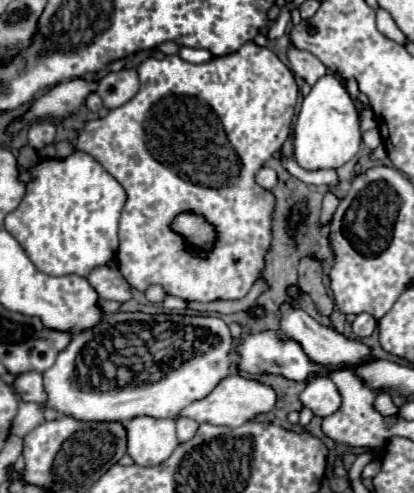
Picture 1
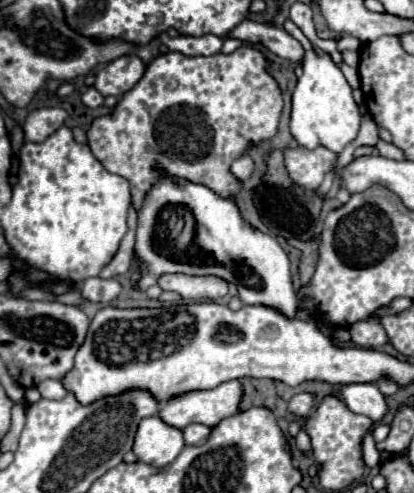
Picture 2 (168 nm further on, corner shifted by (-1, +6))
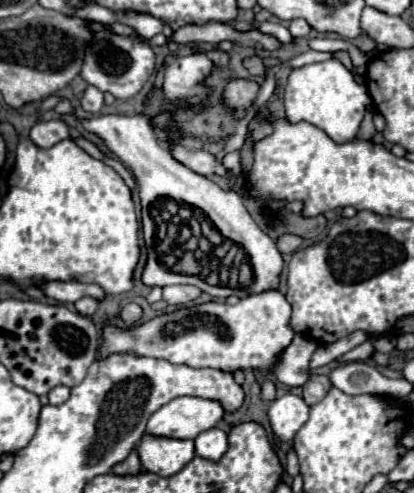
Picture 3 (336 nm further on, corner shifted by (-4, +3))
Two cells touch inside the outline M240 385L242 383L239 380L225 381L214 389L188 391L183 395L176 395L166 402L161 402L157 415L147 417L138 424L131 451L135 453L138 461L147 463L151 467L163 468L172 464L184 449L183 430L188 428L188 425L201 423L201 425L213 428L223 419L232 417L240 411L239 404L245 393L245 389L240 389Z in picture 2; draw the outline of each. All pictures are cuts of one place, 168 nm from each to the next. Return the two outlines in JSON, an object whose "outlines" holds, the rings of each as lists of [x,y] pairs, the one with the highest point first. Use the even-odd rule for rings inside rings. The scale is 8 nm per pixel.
{"outlines":[[[[239,380],[225,381],[214,389],[202,389],[195,391],[188,391],[183,395],[176,395],[166,402],[159,404],[159,410],[157,412],[158,417],[165,424],[171,425],[172,428],[184,430],[188,428],[188,425],[201,423],[208,427],[216,427],[220,421],[232,417],[232,415],[239,412],[239,404],[243,400],[243,394],[245,389],[240,389],[242,383]]],[[[157,414],[138,424],[131,451],[138,461],[151,467],[163,468],[174,462],[184,446],[183,430],[165,424]]]]}

